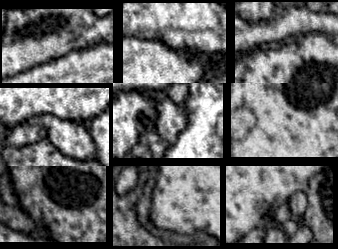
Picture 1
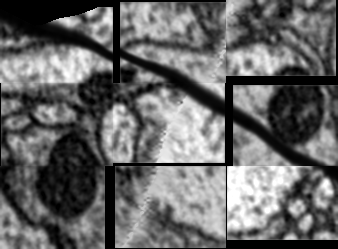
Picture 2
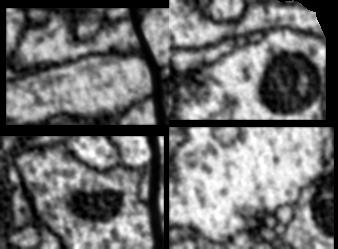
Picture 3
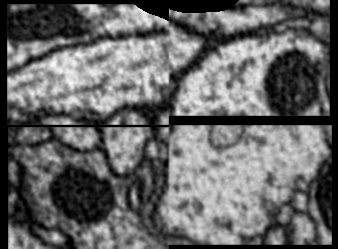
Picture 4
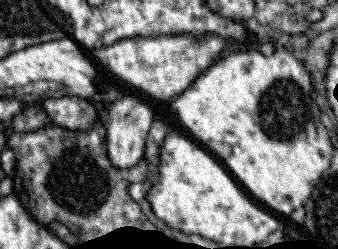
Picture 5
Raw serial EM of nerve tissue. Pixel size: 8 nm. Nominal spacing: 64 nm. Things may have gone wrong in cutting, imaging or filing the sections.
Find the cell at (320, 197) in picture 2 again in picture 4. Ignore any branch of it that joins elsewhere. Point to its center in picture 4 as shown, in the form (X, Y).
(304, 230)

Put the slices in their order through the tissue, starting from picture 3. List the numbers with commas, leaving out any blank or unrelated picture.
3, 1, 4, 5, 2

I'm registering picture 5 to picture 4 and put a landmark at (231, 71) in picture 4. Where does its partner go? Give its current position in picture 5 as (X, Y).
(225, 96)

